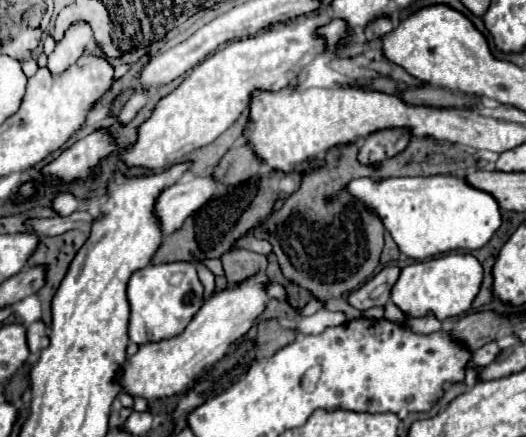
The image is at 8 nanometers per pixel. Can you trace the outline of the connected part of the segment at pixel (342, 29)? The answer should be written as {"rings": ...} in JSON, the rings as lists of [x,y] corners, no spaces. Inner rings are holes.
{"rings":[[[332,19],[330,23],[316,29],[316,35],[326,41],[324,53],[342,53],[346,47],[350,47],[350,45],[344,45],[342,41],[346,41],[352,33],[354,31],[348,27],[344,19]]]}

